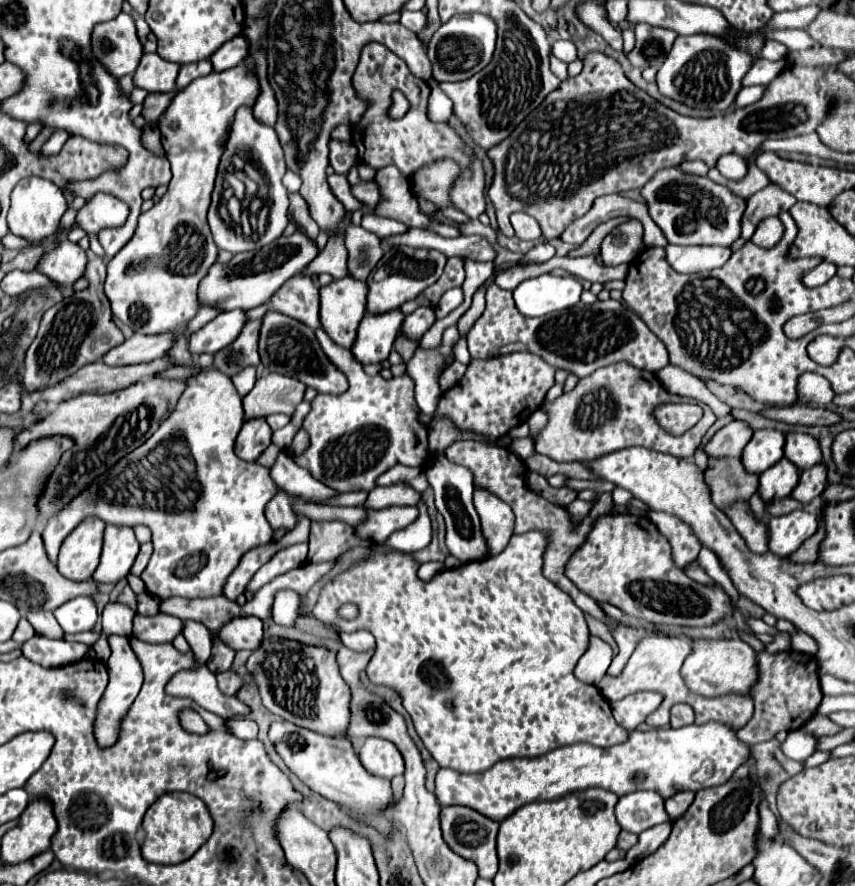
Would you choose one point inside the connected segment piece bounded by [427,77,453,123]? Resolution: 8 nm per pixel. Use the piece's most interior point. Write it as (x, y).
(440, 106)

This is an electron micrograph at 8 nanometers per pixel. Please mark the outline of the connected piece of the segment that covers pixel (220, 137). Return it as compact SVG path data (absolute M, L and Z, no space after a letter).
M237 65L233 69L221 73L213 71L207 77L195 79L189 87L185 87L175 95L173 103L169 105L169 111L165 111L165 115L159 119L161 143L171 163L173 179L161 201L155 203L149 211L141 213L139 227L133 239L107 263L105 295L111 303L111 311L133 331L157 335L161 331L173 331L173 327L181 327L181 323L187 323L189 319L193 319L193 315L197 315L199 311L197 287L201 279L207 275L209 267L217 261L219 253L207 225L207 209L217 175L217 165L223 155L223 145L231 133L235 111L243 105L253 107L257 95L259 95L259 79L255 71L251 71L247 65Z

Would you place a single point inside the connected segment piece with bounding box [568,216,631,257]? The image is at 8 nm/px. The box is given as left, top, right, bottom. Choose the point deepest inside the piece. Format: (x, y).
(592, 244)

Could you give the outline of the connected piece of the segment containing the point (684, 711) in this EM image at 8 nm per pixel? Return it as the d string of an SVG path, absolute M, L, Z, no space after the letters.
M679 703L679 705L673 705L671 707L671 727L673 729L691 725L693 721L695 721L695 713L693 713L693 709L689 705Z

